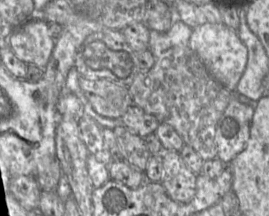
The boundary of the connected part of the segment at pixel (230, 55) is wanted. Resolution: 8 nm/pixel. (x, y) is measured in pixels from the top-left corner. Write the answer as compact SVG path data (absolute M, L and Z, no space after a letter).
M223 24L201 25L193 28L187 46L196 53L213 78L230 91L235 91L248 59L247 47L236 30Z

